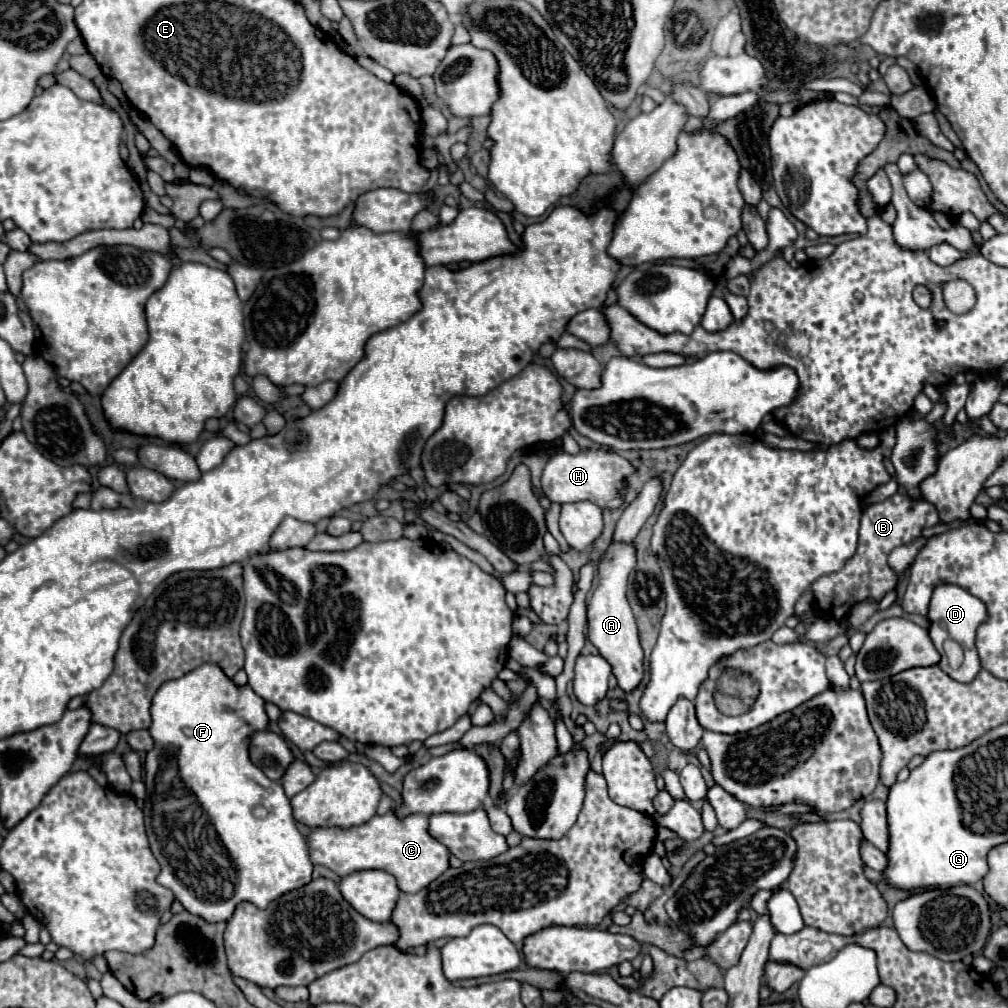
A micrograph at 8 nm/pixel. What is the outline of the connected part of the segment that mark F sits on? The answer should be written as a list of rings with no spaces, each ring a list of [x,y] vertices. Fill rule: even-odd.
[[[203,664],[203,668],[197,668],[195,672],[189,672],[187,676],[183,676],[179,680],[169,680],[167,684],[163,684],[163,688],[159,688],[159,692],[153,698],[151,716],[153,716],[153,724],[149,728],[149,734],[155,740],[155,748],[151,752],[147,752],[147,760],[145,760],[147,798],[145,798],[143,812],[145,812],[145,826],[147,826],[151,852],[157,858],[157,862],[161,864],[161,874],[157,878],[159,884],[169,888],[175,894],[175,900],[179,900],[187,912],[203,916],[205,920],[211,920],[211,922],[229,920],[239,902],[251,902],[251,904],[255,904],[257,908],[263,910],[263,908],[269,906],[269,902],[277,900],[279,896],[309,884],[311,874],[313,874],[313,864],[311,864],[309,854],[307,854],[307,842],[295,826],[289,798],[285,796],[281,784],[277,784],[277,782],[269,780],[267,776],[263,776],[263,772],[259,772],[259,768],[255,768],[251,764],[251,760],[247,760],[247,748],[243,748],[243,740],[247,740],[247,736],[251,736],[251,732],[267,728],[269,720],[267,720],[267,714],[265,714],[263,698],[257,696],[249,686],[241,686],[241,688],[235,686],[231,680],[227,680],[227,676],[223,676],[221,668],[215,668],[215,664]],[[257,804],[261,804],[269,810],[265,818],[257,818],[253,814],[253,808]]]

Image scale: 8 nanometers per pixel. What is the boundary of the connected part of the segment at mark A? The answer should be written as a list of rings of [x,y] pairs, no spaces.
[[[611,542],[605,554],[599,558],[597,574],[599,584],[587,604],[587,640],[599,650],[599,654],[611,664],[613,674],[623,692],[633,690],[643,678],[643,648],[639,648],[639,634],[633,612],[625,598],[627,578],[637,564],[637,550],[633,542]]]

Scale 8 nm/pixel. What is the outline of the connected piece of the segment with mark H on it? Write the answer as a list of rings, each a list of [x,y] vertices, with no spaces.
[[[595,448],[595,450],[579,450],[577,454],[559,452],[547,462],[543,470],[541,490],[551,502],[557,504],[587,500],[603,510],[605,508],[615,510],[623,506],[623,488],[627,486],[627,476],[631,476],[633,472],[635,472],[633,464],[613,450]]]

